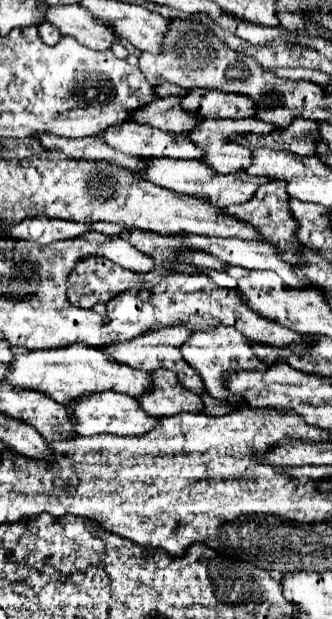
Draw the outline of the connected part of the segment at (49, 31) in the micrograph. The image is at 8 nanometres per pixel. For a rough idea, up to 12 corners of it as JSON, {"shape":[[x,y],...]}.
{"shape":[[49,22],[41,24],[39,36],[47,46],[61,40],[59,32]]}

